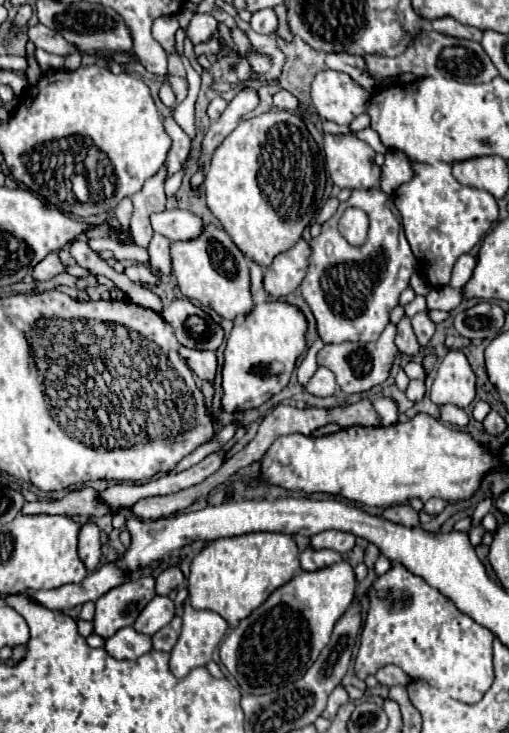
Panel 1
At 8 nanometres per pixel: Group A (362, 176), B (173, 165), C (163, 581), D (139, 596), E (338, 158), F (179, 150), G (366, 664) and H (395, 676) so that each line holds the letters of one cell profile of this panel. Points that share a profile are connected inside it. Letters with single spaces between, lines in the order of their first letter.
A E
B F
C
D
G
H

